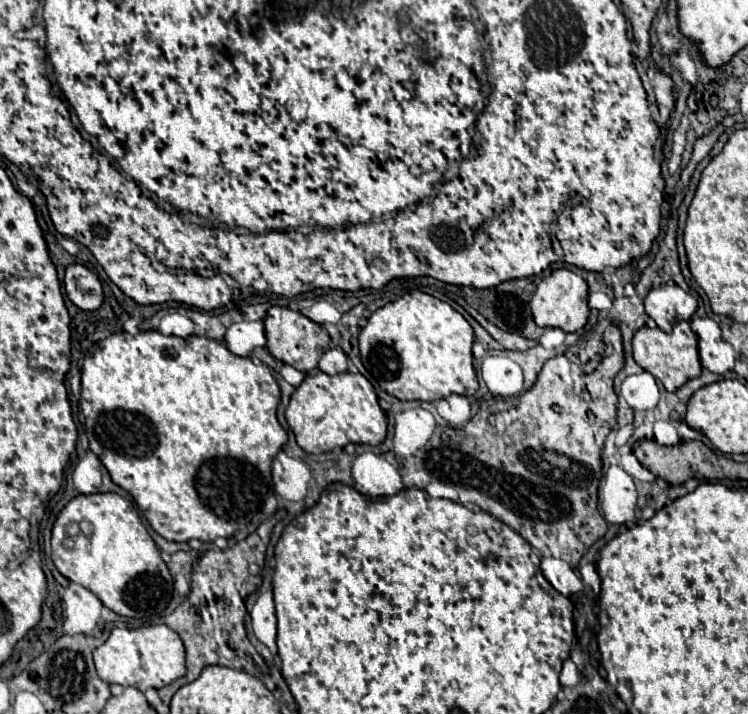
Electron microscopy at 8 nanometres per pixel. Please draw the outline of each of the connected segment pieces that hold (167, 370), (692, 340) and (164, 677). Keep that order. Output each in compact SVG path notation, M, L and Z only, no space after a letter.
M155 330L139 332L135 336L131 334L113 334L97 344L97 352L83 364L83 376L81 376L81 400L79 408L85 416L87 436L89 436L89 448L99 456L103 466L107 468L111 480L127 490L143 516L149 520L151 528L161 534L165 540L171 542L187 542L191 538L213 542L215 538L223 536L229 538L237 532L241 524L247 524L261 508L267 496L271 496L271 462L281 450L281 446L287 442L287 432L277 422L277 404L279 404L279 386L269 372L265 364L253 364L251 358L235 356L231 354L225 344L217 340L209 340L203 336L189 336L189 338L177 338L177 336L163 336Z
M677 322L671 332L663 332L659 328L649 326L639 328L633 336L633 358L643 370L661 380L669 392L679 390L687 380L697 378L701 374L697 336L691 330L689 322Z
M143 626L137 630L115 628L107 642L93 650L97 676L107 684L135 686L145 692L147 688L163 688L173 680L185 676L185 648L177 632L169 626Z

